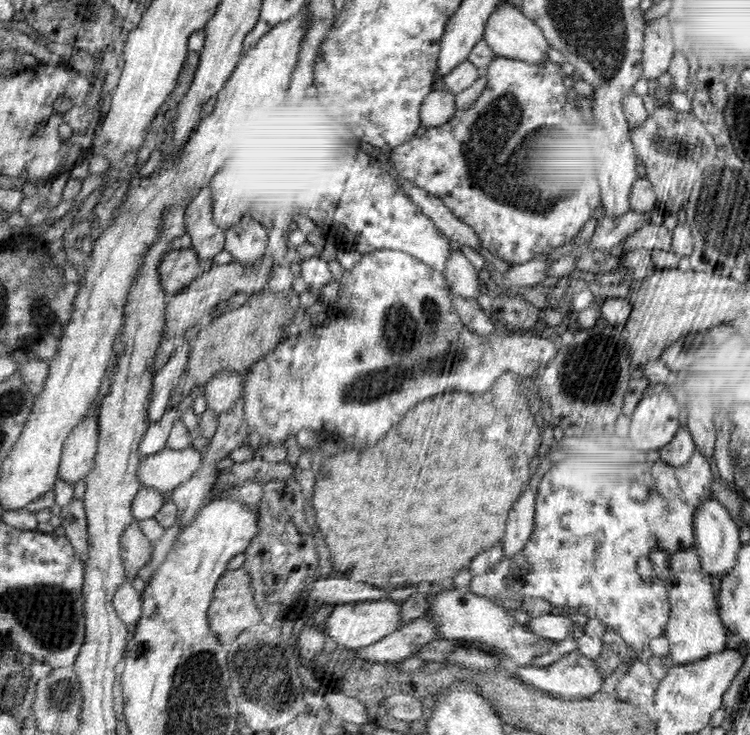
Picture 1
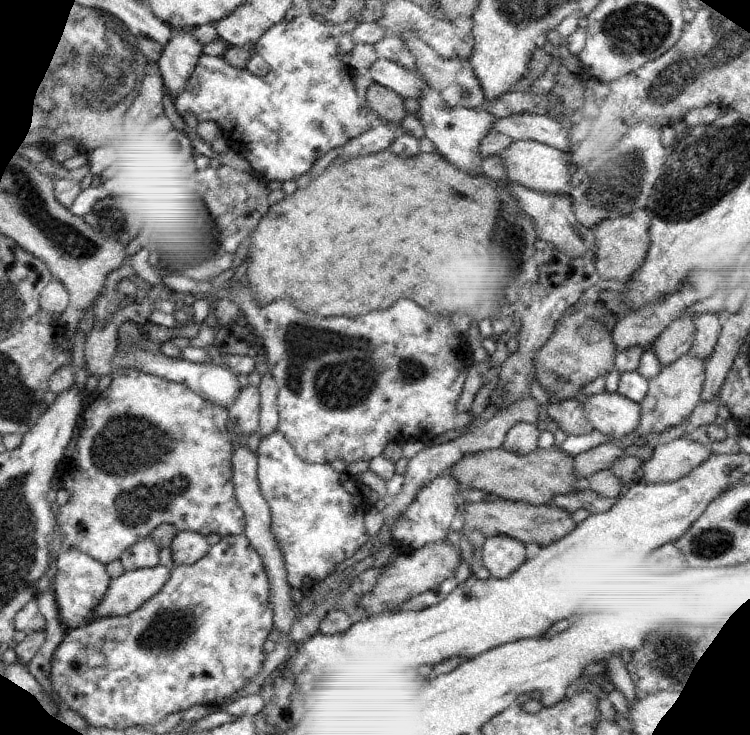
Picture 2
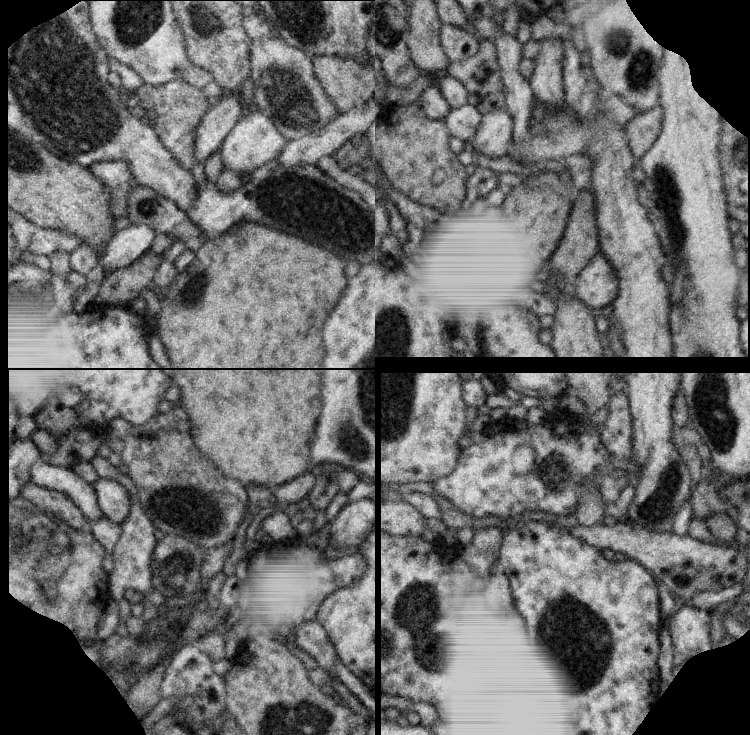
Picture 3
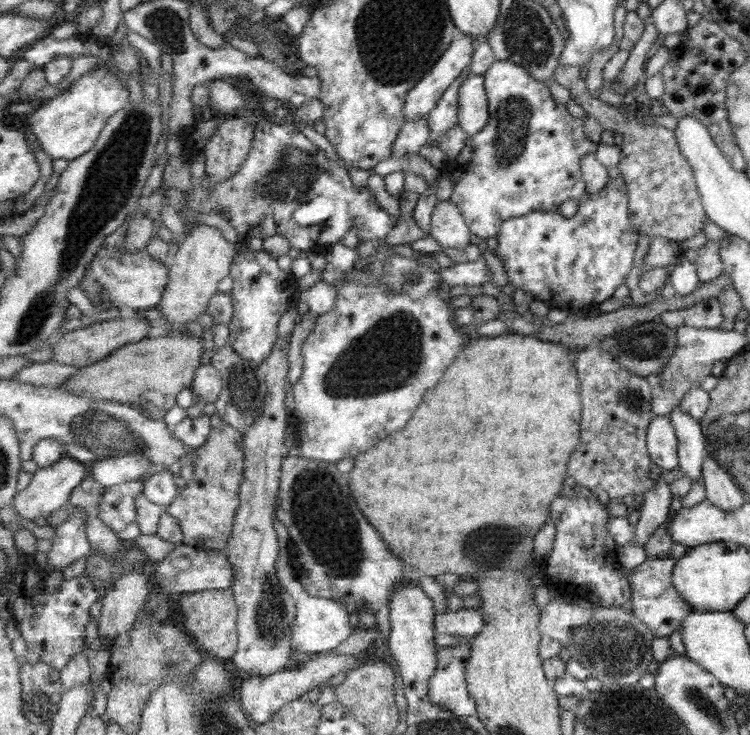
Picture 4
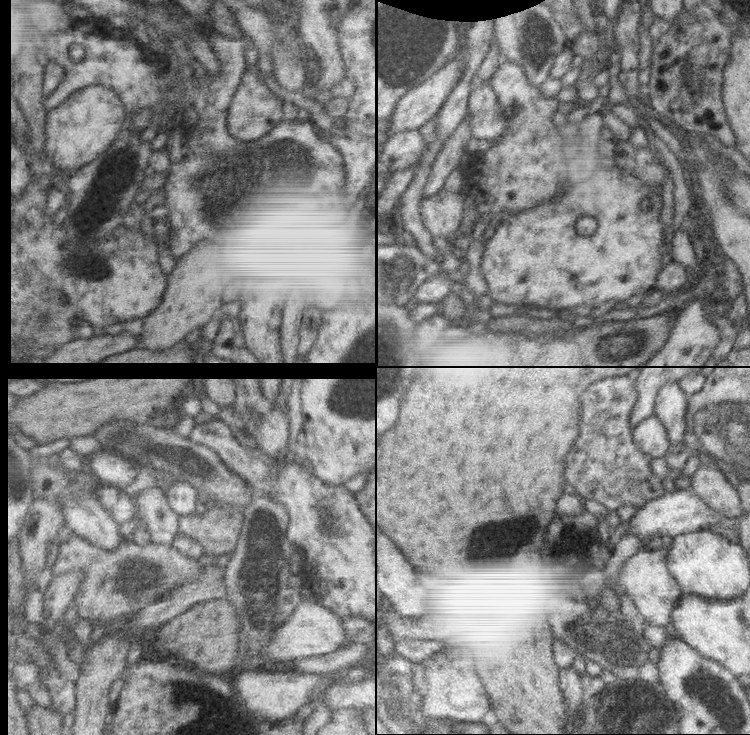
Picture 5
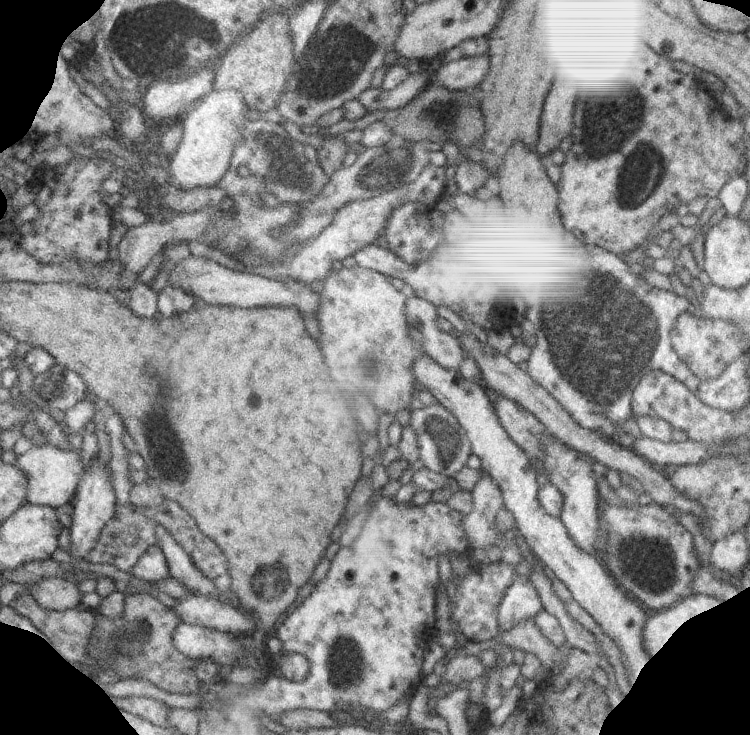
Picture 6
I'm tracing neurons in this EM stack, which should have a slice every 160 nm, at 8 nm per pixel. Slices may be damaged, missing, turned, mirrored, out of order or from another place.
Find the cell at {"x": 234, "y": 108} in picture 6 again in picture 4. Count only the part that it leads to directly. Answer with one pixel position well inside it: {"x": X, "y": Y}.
{"x": 322, "y": 624}

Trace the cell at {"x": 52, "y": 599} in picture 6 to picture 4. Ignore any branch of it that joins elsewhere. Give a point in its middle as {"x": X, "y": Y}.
{"x": 720, "y": 490}

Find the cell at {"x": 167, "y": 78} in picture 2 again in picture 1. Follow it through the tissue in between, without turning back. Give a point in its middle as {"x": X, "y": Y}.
{"x": 716, "y": 539}

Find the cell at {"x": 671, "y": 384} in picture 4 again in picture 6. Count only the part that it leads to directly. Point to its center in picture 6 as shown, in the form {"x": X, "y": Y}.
{"x": 179, "y": 565}

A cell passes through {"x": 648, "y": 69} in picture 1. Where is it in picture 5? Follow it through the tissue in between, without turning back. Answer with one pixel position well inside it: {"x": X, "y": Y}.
{"x": 666, "y": 1}

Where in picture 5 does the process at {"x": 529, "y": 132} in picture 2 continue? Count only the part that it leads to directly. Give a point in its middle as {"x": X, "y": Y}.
{"x": 279, "y": 696}

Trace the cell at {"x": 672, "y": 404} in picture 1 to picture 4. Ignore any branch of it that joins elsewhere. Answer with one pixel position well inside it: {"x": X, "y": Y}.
{"x": 662, "y": 443}

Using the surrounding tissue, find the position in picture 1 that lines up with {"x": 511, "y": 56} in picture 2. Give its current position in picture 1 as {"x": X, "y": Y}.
{"x": 434, "y": 699}

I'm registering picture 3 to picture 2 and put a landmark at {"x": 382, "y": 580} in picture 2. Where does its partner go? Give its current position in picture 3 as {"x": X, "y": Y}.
{"x": 586, "y": 428}

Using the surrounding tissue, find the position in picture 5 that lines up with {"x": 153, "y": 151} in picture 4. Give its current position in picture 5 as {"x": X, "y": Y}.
{"x": 155, "y": 153}

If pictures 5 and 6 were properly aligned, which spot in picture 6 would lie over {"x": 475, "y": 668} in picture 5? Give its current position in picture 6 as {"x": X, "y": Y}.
{"x": 73, "y": 281}

